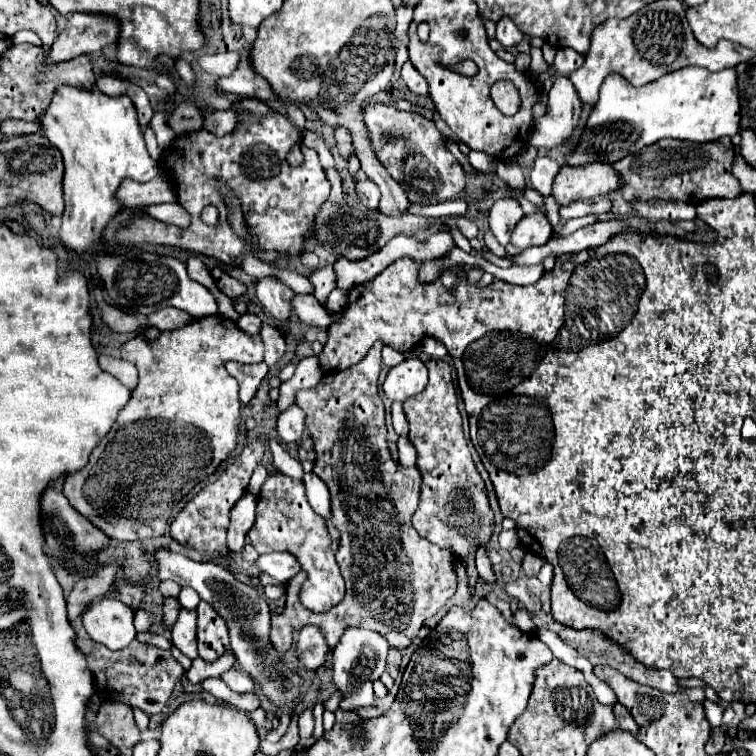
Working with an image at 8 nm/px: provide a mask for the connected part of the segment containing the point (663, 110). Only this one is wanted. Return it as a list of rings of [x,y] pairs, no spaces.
[[[687,66],[681,70],[675,70],[643,88],[631,88],[623,76],[609,76],[599,92],[599,100],[591,110],[591,116],[587,120],[587,130],[581,136],[581,142],[577,146],[577,152],[567,156],[567,164],[587,164],[595,160],[603,162],[617,162],[627,154],[639,152],[641,148],[655,144],[655,140],[661,138],[677,138],[677,140],[689,140],[689,142],[707,142],[717,140],[723,136],[735,136],[739,132],[739,88],[737,88],[737,72],[733,70],[721,70],[721,72],[709,72],[701,66]]]

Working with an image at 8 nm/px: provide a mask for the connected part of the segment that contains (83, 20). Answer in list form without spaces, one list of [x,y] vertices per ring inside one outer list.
[[[73,14],[67,20],[65,30],[57,36],[49,54],[45,56],[47,66],[55,66],[77,58],[85,52],[101,52],[103,48],[115,44],[117,28],[115,20],[107,20],[105,16],[87,16]]]

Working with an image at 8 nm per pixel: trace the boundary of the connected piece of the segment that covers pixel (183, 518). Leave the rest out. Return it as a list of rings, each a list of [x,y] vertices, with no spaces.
[[[261,438],[247,440],[243,452],[223,470],[223,474],[213,482],[207,484],[193,500],[185,504],[185,508],[178,513],[178,516],[170,524],[170,535],[177,542],[195,548],[199,552],[215,552],[215,554],[229,554],[227,550],[227,526],[229,526],[229,512],[241,500],[241,496],[247,490],[249,478],[253,474],[253,468],[261,464],[263,454],[269,450],[267,442]]]

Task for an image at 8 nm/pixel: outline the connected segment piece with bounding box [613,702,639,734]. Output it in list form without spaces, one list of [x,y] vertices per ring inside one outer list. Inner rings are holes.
[[[615,704],[613,706],[613,710],[615,710],[615,718],[617,718],[617,722],[619,722],[619,728],[623,728],[623,730],[631,730],[633,734],[637,732],[639,734],[639,726],[637,726],[637,722],[633,720],[633,716],[631,716],[631,712],[623,706],[623,704]]]

